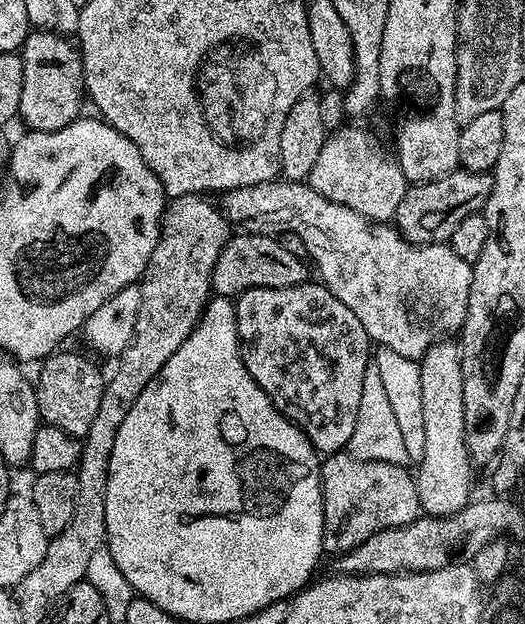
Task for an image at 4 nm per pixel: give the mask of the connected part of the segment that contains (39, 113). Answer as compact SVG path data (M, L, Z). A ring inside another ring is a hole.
M34 29L23 41L20 54L24 61L24 89L20 91L18 110L21 122L26 122L25 126L31 131L59 131L79 118L83 114L82 99L84 103L88 95L79 48L67 36L58 35L55 31Z

